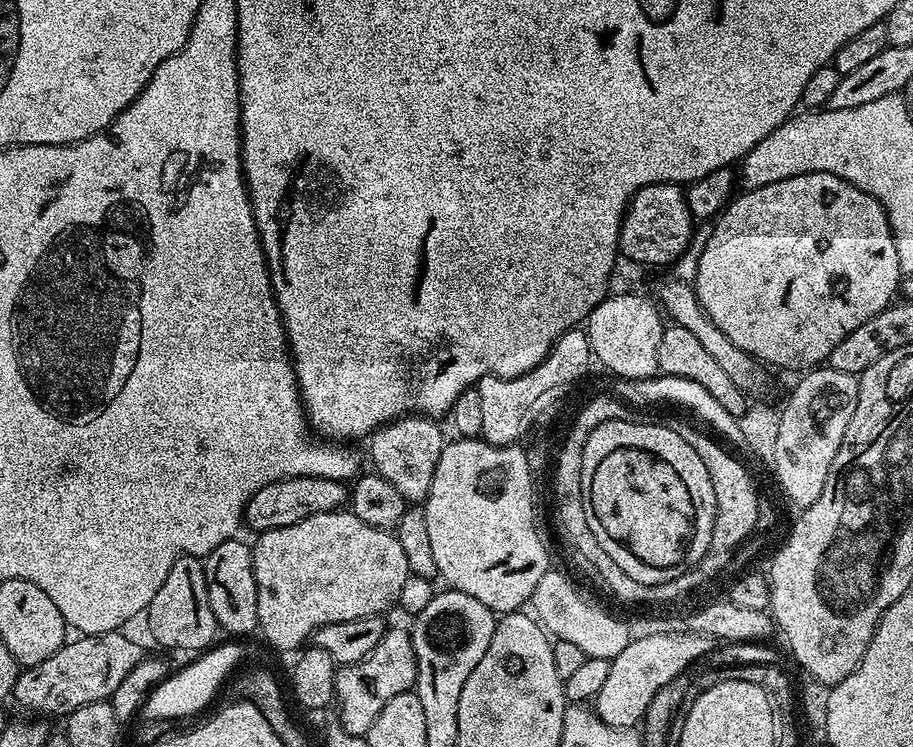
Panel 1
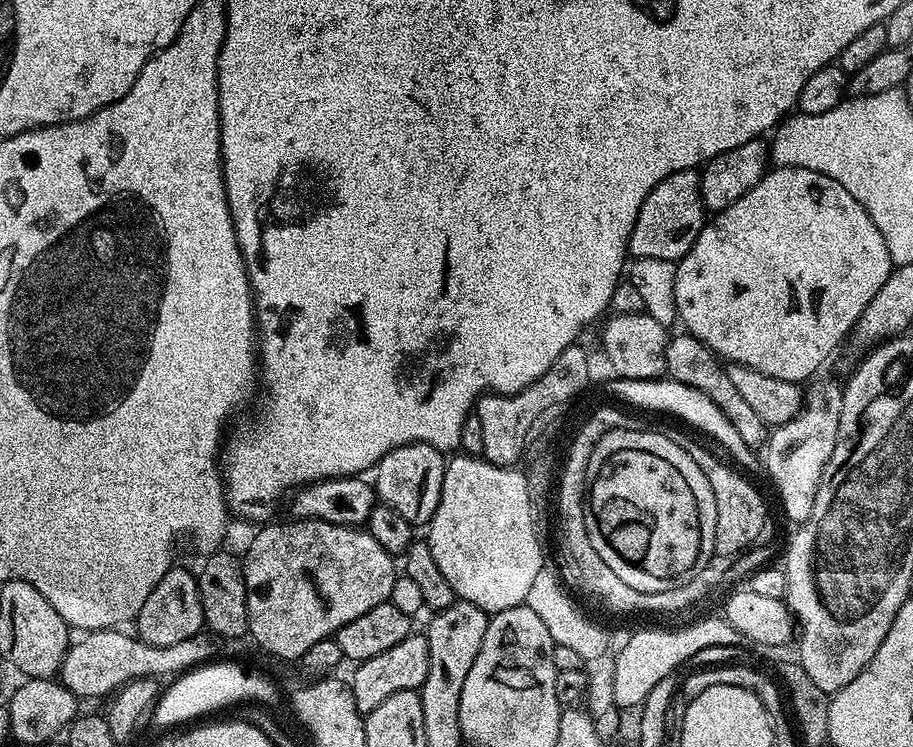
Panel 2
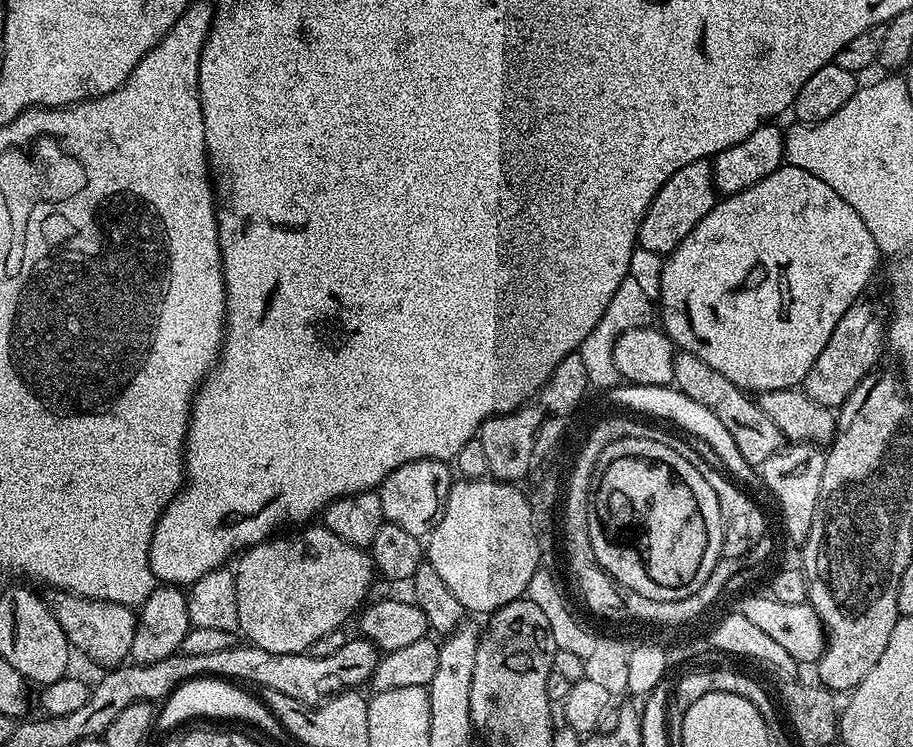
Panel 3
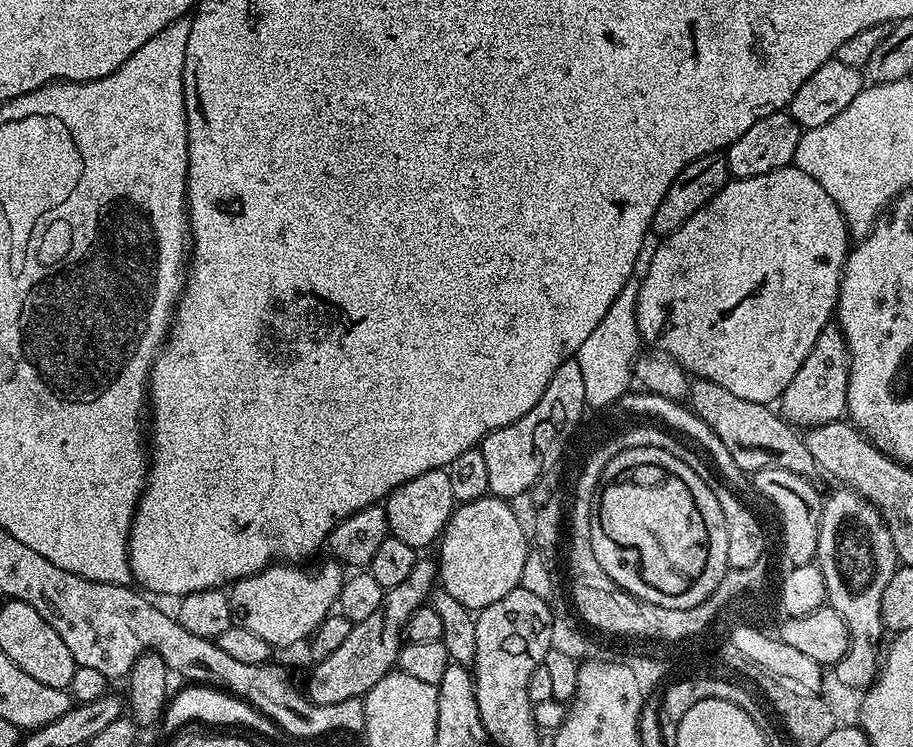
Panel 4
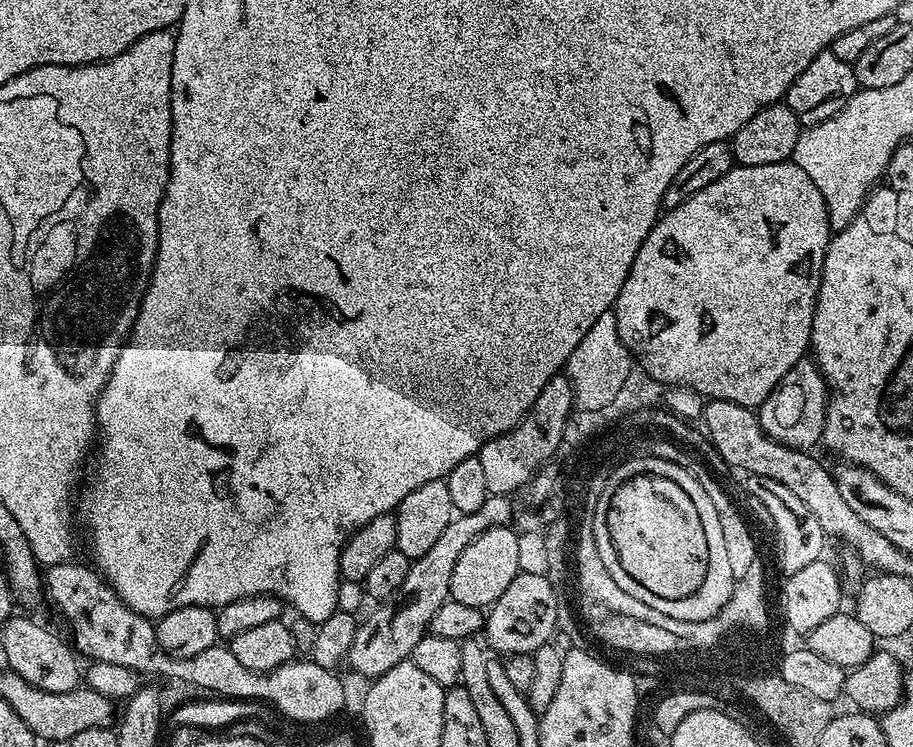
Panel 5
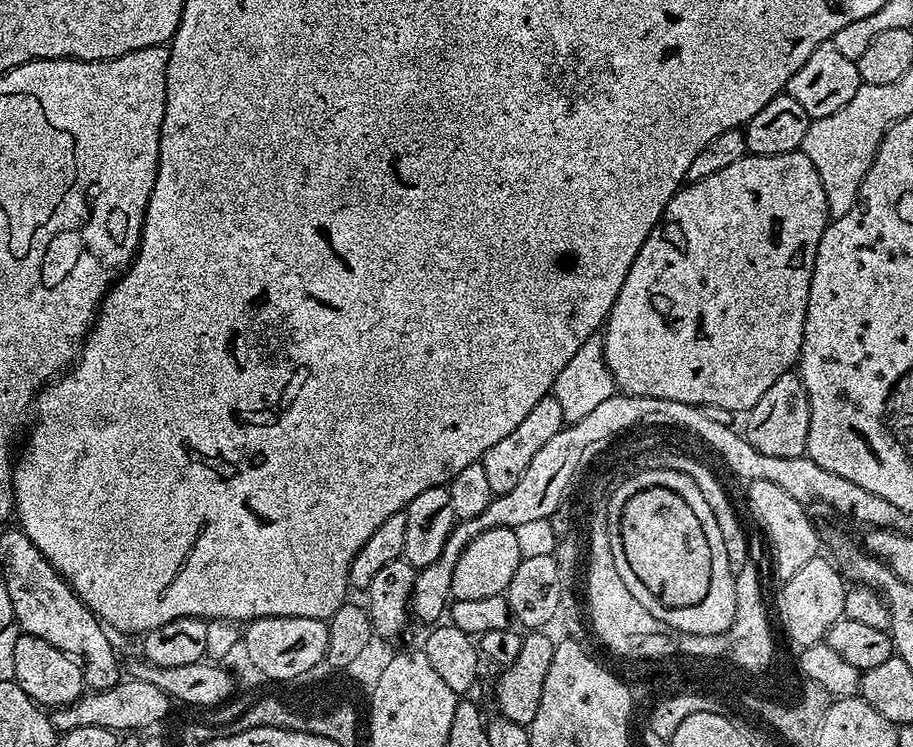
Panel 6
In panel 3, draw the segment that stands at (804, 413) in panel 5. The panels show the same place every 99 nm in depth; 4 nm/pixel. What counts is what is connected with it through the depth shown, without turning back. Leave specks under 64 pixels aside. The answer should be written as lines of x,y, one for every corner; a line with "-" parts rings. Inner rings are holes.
864,303
852,304
850,310
846,310
846,314
842,314
842,318
838,318
838,326
834,326
834,334
830,334
830,342
826,342
822,354
818,354
818,358
814,358
814,366
810,366
810,374
806,374
802,385
802,391
809,398
833,410
839,409
840,405
846,402
846,398
850,398
850,394
854,394
854,386
858,386
858,382
862,382
862,378
877,367
875,364
880,360
880,350
884,350
886,346
885,309
883,312
876,304

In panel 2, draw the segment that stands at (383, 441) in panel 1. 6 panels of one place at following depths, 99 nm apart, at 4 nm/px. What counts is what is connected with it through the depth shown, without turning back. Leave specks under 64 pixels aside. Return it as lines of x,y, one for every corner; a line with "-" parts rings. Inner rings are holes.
406,444
390,450
374,465
374,487
379,503
398,510
413,526
427,526
438,510
442,498
442,478
446,463
445,453
429,444

